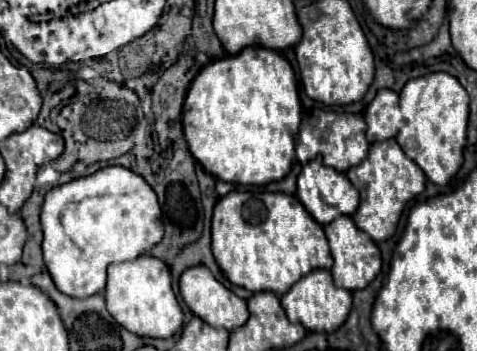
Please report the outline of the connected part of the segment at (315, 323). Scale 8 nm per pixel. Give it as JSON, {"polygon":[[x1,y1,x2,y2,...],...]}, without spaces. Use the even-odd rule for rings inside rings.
{"polygon":[[313,269,307,275,303,275,287,293,281,295,281,305,287,317,291,321,301,323,307,331,329,333,335,331,347,319,351,309,351,293,347,289,337,289,327,269]]}

